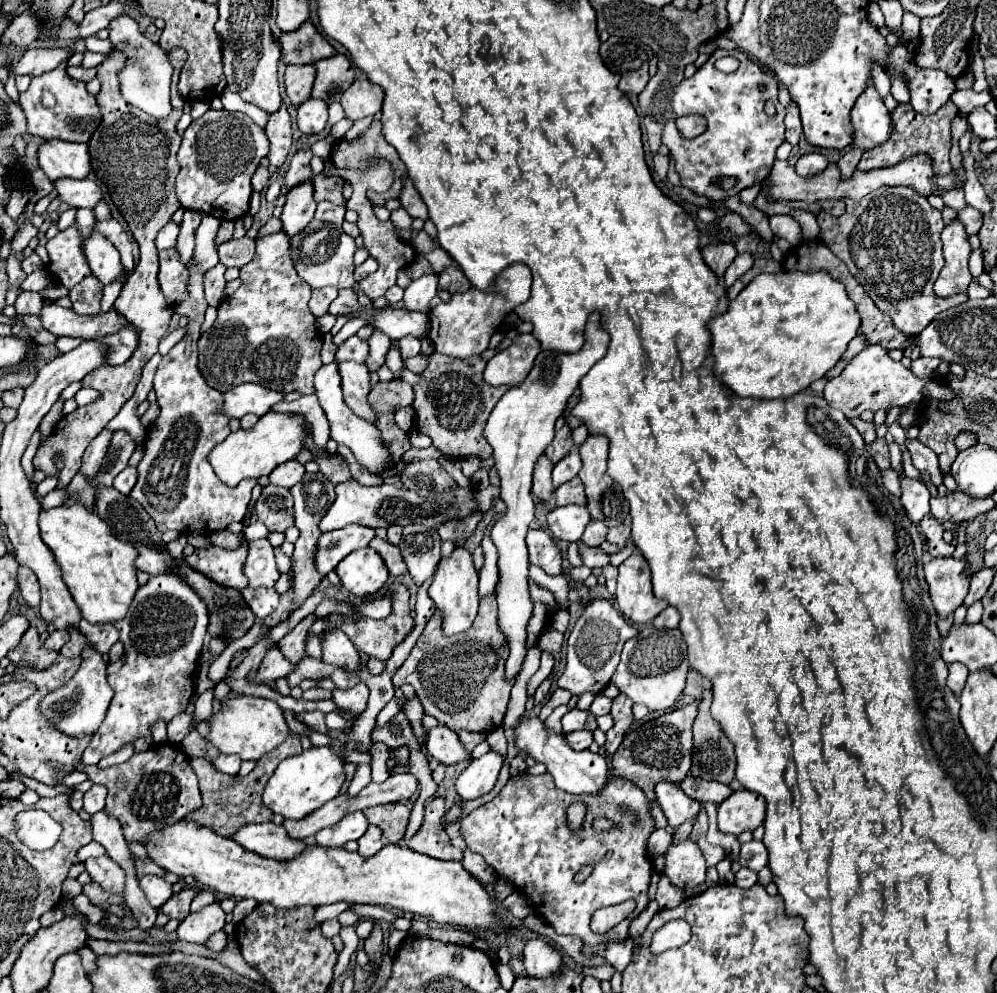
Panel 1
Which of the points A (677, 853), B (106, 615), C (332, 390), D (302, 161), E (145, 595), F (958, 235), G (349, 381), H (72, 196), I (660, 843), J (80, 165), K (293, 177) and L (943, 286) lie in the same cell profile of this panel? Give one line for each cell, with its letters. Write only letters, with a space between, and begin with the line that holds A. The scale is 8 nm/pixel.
A
B
C
D K
E
F L
G
H
I
J

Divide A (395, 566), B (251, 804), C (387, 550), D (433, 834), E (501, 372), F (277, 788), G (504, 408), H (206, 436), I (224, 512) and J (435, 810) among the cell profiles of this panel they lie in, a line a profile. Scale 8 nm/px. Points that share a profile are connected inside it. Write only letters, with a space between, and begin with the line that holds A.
A C
B
D J
E
F
G
H I

